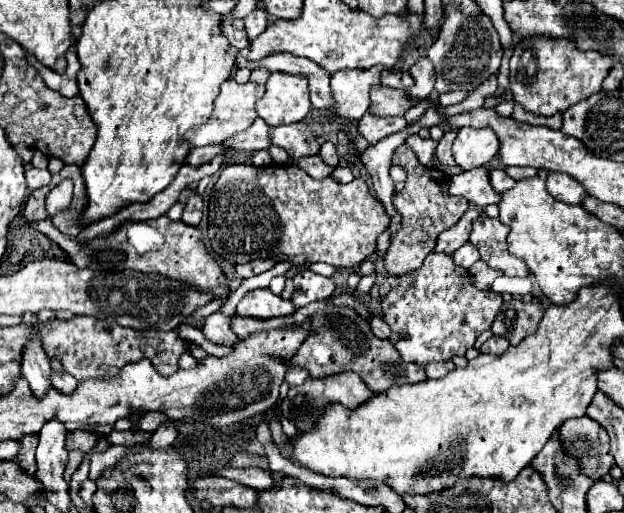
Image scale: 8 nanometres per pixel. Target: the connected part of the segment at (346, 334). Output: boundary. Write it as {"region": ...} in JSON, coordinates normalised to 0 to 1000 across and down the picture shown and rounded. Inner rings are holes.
{"region":[[[530,581],[518,589],[498,589],[486,600],[476,600],[466,616],[454,620],[389,620],[383,612],[370,616],[370,643],[380,651],[383,663],[409,651],[409,647],[431,647],[454,635],[482,635],[489,624],[498,624],[498,651],[473,686],[470,698],[457,710],[460,717],[486,717],[502,737],[524,737],[546,725],[572,725],[579,741],[588,749],[591,760],[601,768],[620,764],[627,752],[646,749],[668,749],[684,741],[681,717],[671,710],[649,710],[639,686],[627,674],[623,663],[607,663],[591,639],[591,628],[582,628],[569,604],[556,604],[556,596],[537,596]]]}

